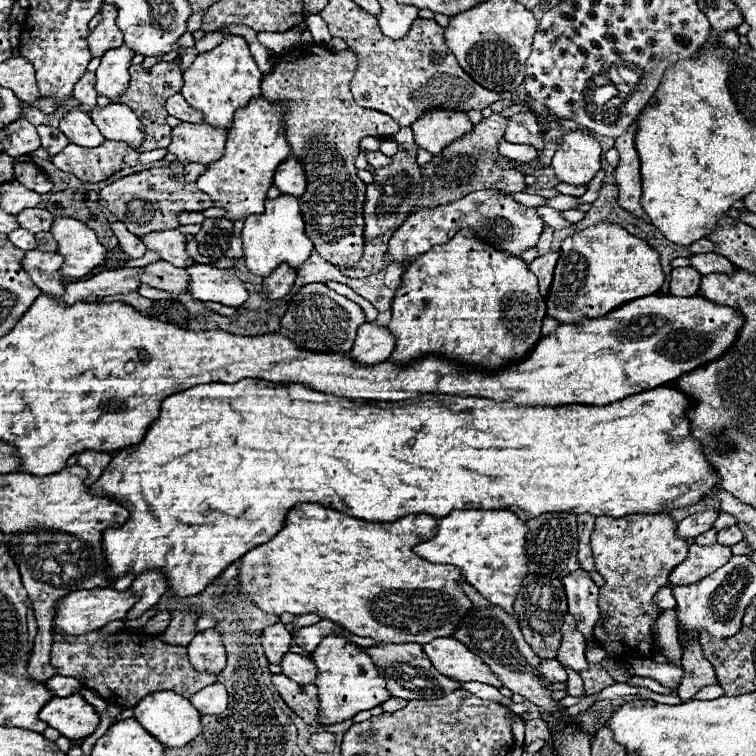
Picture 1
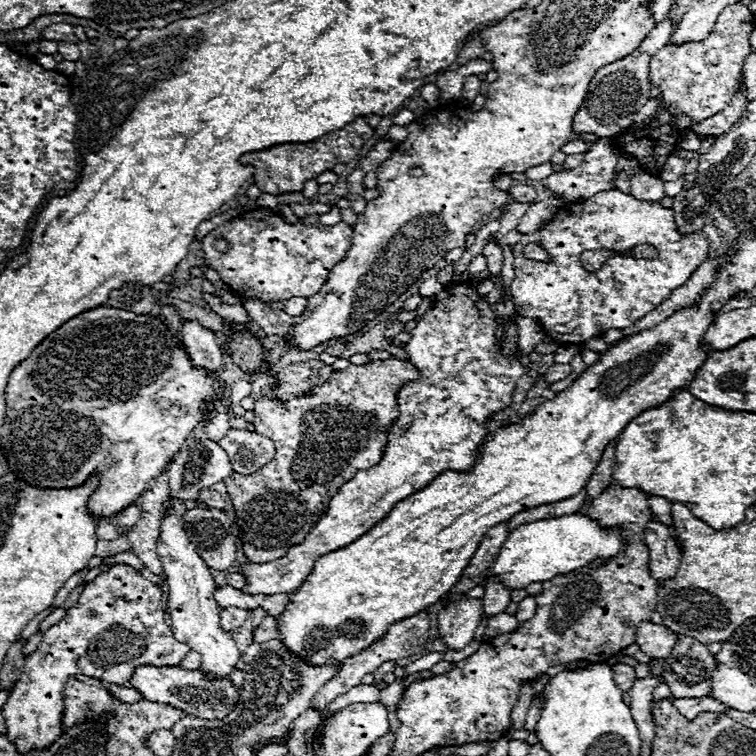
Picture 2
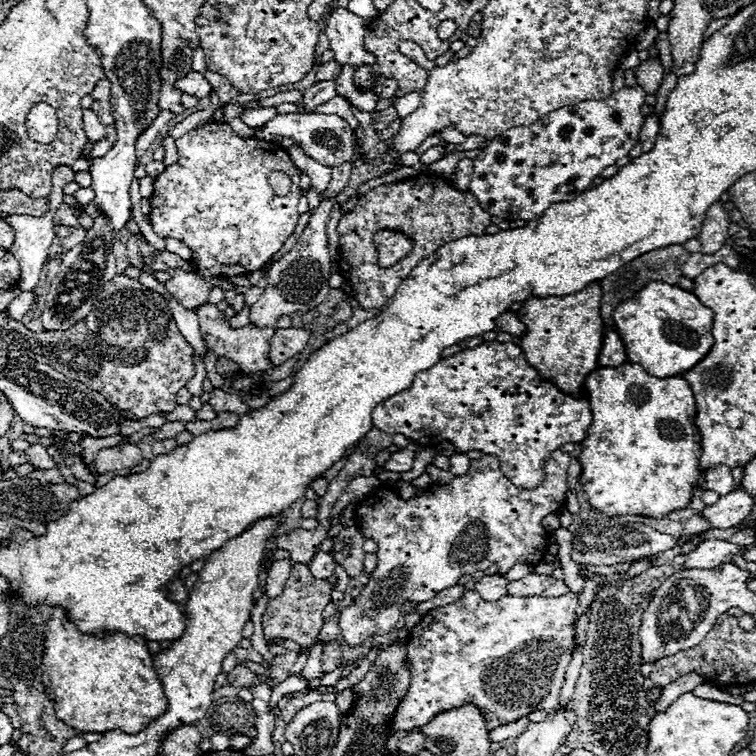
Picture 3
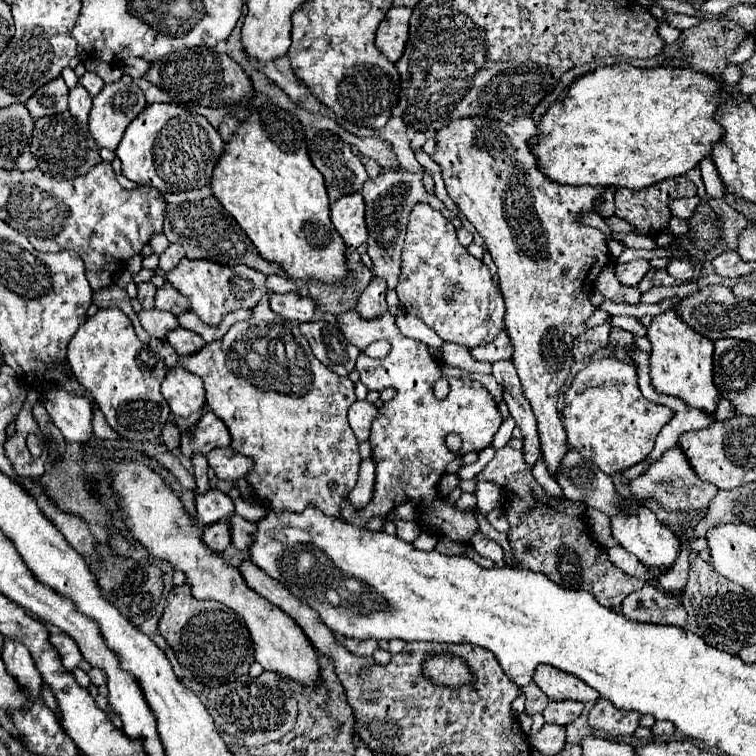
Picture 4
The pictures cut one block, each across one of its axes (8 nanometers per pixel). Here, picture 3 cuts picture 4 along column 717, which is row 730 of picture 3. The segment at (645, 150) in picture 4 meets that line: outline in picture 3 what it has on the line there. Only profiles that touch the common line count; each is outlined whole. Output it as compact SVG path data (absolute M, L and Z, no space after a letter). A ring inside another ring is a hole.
M54 608L52 620L46 624L42 672L50 680L48 690L58 718L74 730L100 734L110 730L138 734L160 718L166 712L168 702L146 644L148 642L142 636L136 640L120 632L108 634L104 640L82 634L68 622L62 608Z

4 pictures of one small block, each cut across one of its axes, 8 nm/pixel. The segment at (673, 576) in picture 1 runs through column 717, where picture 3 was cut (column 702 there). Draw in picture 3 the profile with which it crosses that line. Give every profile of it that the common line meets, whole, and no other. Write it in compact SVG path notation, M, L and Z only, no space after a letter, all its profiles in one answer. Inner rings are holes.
M706 540L694 552L686 554L682 568L708 570L708 568L714 568L714 566L722 566L726 562L732 562L734 554L740 548L742 548L740 544L732 544L732 542L726 542L726 540Z

